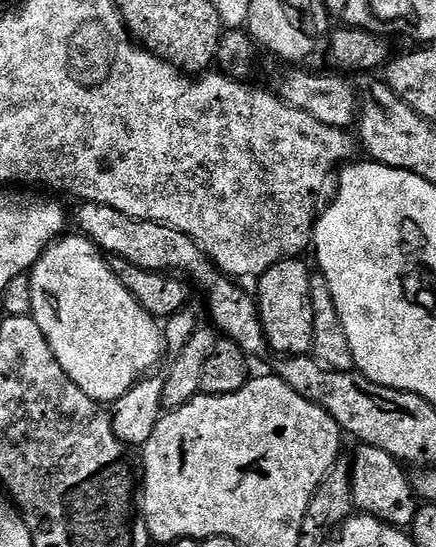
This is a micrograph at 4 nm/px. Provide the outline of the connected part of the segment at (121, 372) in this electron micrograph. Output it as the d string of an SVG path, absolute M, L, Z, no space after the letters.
M82 234L71 235L64 235L50 244L30 270L33 290L31 316L37 326L41 326L41 334L45 334L61 370L65 370L65 374L69 374L72 382L85 390L89 398L93 398L98 404L110 406L154 369L151 367L165 353L165 336L161 331L160 321L148 314L135 301L133 294L125 290L104 253L96 248L95 243Z

